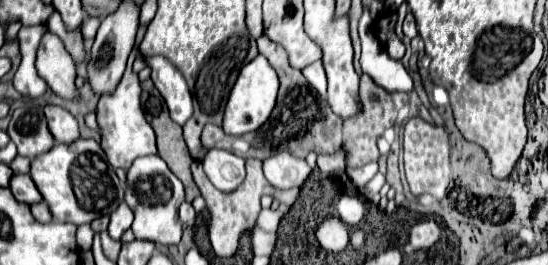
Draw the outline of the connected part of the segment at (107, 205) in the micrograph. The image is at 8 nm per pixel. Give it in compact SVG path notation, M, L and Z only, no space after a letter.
M80 138L74 144L56 144L50 152L32 160L30 176L58 222L90 224L94 218L110 216L124 200L124 186L94 140Z

